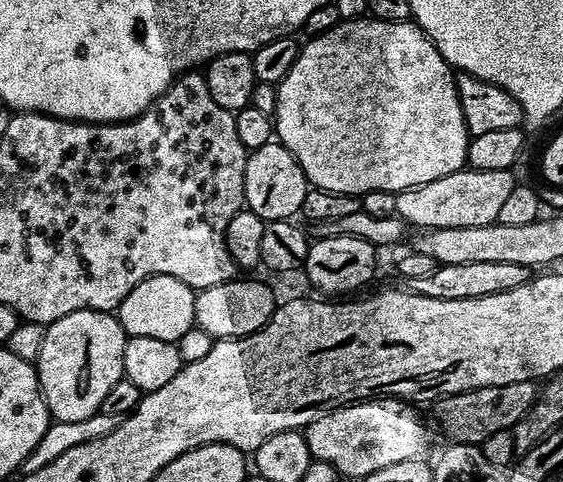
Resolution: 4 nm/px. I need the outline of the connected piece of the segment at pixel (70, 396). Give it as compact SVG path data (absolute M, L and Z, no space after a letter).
M95 309L72 311L72 315L64 315L64 319L56 319L45 326L44 344L40 346L40 355L36 362L38 386L42 388L42 397L54 421L76 423L80 419L88 419L93 413L101 410L104 395L124 375L124 347L126 332L113 312L98 313Z

